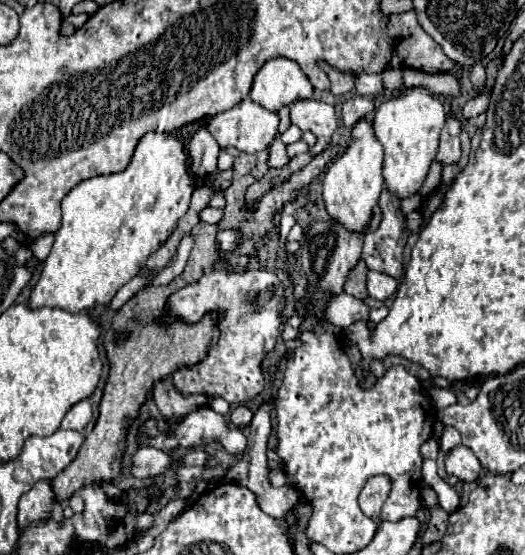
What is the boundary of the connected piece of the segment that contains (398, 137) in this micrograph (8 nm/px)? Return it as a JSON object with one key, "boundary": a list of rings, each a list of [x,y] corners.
{"boundary":[[[413,87],[403,89],[399,97],[391,97],[383,101],[381,107],[375,111],[375,137],[383,145],[385,159],[383,159],[383,179],[387,191],[391,195],[405,199],[417,193],[429,173],[429,165],[437,155],[439,133],[445,123],[445,111],[439,99],[435,99],[427,89]]]}

